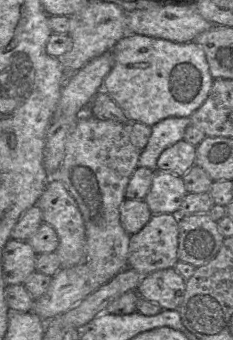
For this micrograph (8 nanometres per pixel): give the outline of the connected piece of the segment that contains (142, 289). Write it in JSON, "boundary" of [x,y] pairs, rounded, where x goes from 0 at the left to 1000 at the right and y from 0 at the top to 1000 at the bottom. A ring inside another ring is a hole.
{"boundary":[[[717,788],[609,815],[584,856],[700,909],[760,912],[785,882],[794,835],[798,824],[747,788]]]}

